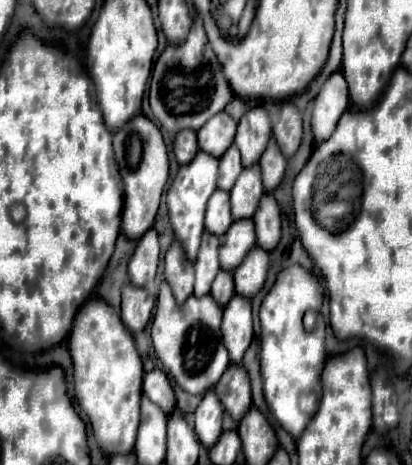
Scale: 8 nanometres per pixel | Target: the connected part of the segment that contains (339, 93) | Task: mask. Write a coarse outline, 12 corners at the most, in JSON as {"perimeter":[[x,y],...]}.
{"perimeter":[[333,72],[315,98],[315,142],[333,134],[349,108],[347,82]]}

